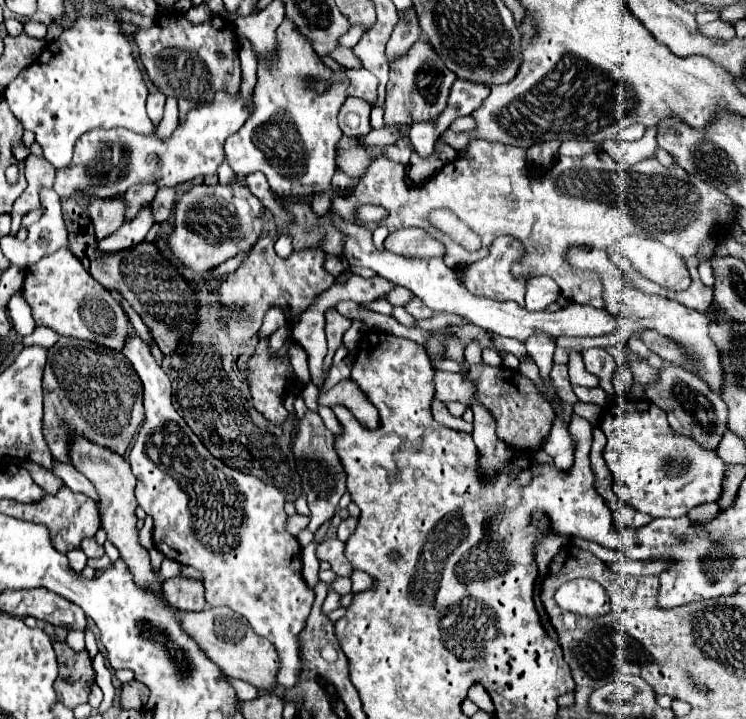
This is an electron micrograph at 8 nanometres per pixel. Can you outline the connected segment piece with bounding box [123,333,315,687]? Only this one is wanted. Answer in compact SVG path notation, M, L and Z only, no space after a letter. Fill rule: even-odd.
M135 333L129 335L129 339L127 339L125 347L123 347L123 355L133 363L135 371L161 371L161 391L159 391L157 397L149 397L149 393L153 393L153 391L147 391L145 423L141 425L141 429L139 429L139 433L137 433L137 437L135 437L133 449L131 449L131 453L129 453L129 463L131 463L133 475L135 475L137 481L139 481L139 483L137 483L137 489L135 489L137 503L139 503L139 507L143 507L143 509L155 519L155 531L153 531L153 543L155 543L155 547L157 547L165 557L169 557L169 559L173 559L173 561L177 561L177 563L181 563L181 565L191 565L191 567L195 567L197 571L201 571L203 583L205 583L205 597L207 597L207 603L209 603L209 605L213 605L213 607L215 607L215 605L227 605L227 607L231 607L235 613L243 615L243 617L251 623L251 627L253 627L253 631L255 631L257 635L267 637L267 639L275 645L277 655L279 655L277 681L279 681L279 685L289 685L289 687L293 687L293 685L295 685L295 671L299 671L299 643L297 643L297 635L299 635L299 631L303 629L303 623L305 623L305 619L307 619L307 615L309 615L309 611L311 611L311 605L313 605L313 601L315 601L315 593L313 593L313 589L307 587L307 583L305 583L305 579L303 579L303 575L301 575L301 569L303 569L303 563L301 563L301 545L299 545L299 541L297 541L293 535L287 533L287 527L285 527L285 525L287 525L285 495L283 495L277 487L263 483L263 481L261 481L259 477L255 477L255 475L245 475L245 473L241 473L241 471L237 471L237 469L227 467L221 459L217 459L217 457L213 457L213 455L209 453L209 449L207 449L207 447L201 443L201 439L191 431L191 427L187 427L185 419L175 411L173 401L171 401L171 383L169 383L167 373L155 363L149 347L147 347Z

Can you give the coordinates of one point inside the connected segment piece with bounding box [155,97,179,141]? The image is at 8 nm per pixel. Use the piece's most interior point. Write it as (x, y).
(171, 120)

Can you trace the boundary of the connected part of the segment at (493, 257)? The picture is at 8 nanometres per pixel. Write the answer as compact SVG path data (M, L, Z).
M499 235L497 239L493 239L493 243L489 247L489 255L467 267L467 273L465 273L467 289L477 297L489 297L493 301L517 301L519 305L523 305L529 279L523 279L523 277L517 279L511 275L513 261L521 261L523 255L525 255L525 247L517 237Z

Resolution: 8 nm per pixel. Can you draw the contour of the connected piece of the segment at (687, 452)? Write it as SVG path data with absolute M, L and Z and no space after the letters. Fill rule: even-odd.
M615 397L615 401L611 401L605 409L601 429L607 437L603 457L613 471L613 489L625 505L631 505L641 513L649 513L651 517L683 517L697 505L719 501L723 493L723 475L727 469L725 461L717 455L717 449L707 449L693 439L675 433L667 421L667 413L661 407L647 399Z

